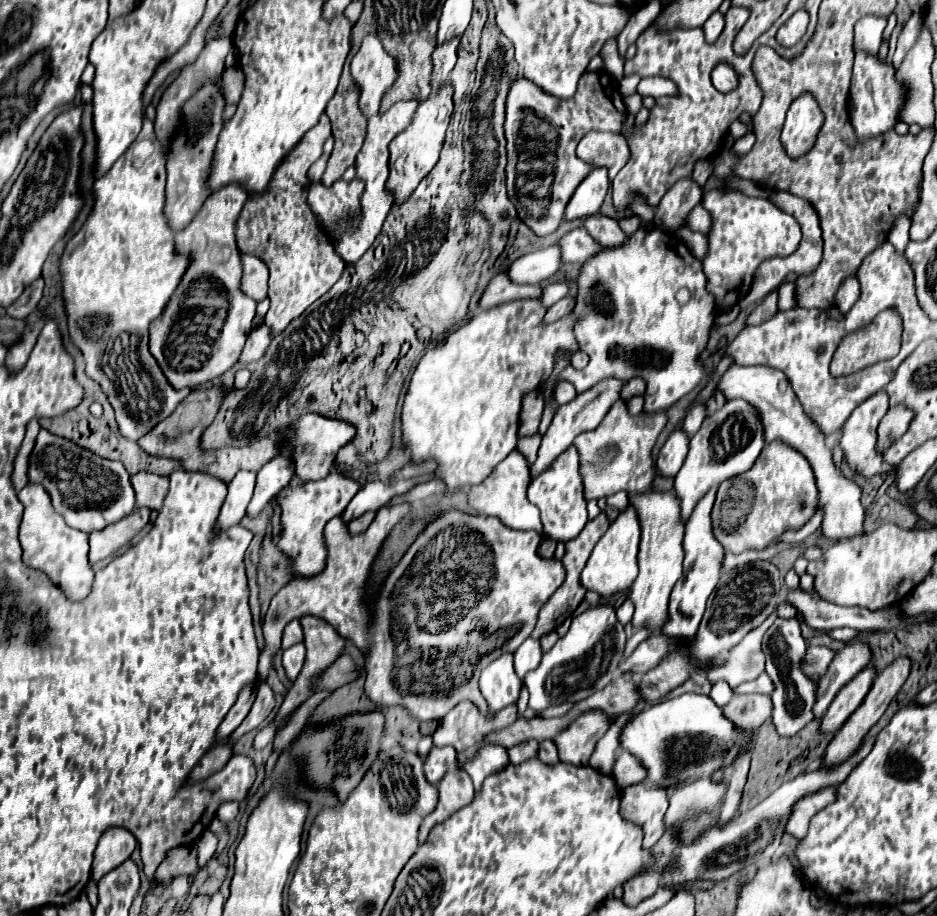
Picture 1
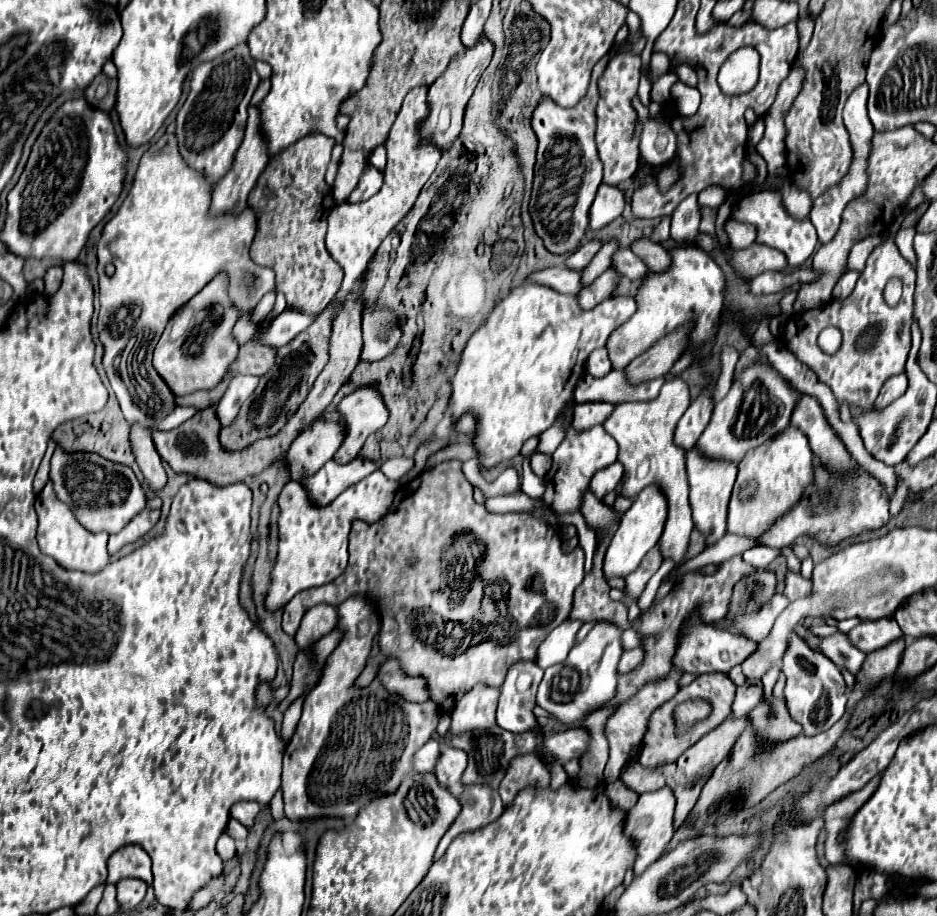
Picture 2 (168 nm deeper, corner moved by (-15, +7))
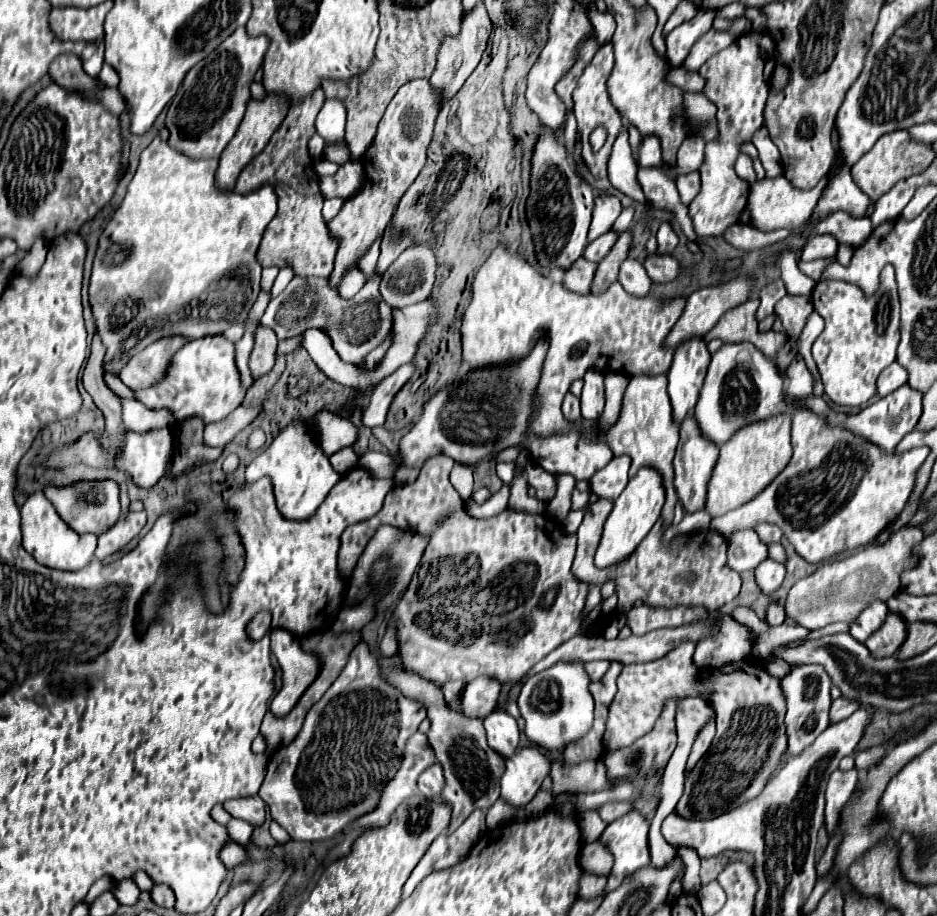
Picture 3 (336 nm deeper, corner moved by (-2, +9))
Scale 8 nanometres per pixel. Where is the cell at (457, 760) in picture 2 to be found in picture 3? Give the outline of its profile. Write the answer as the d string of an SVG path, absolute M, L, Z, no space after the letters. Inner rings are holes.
M434 763L432 767L428 767L420 777L418 777L418 789L424 797L438 801L440 793L444 787L444 773L442 773L442 765Z

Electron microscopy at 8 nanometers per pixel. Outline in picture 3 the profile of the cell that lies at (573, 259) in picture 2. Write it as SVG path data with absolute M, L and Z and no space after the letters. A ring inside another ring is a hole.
M608 231L608 233L604 233L604 235L600 235L598 239L594 239L594 241L590 241L588 245L586 245L586 249L584 249L584 253L582 253L582 257L586 259L586 261L592 261L592 263L598 263L608 251L610 251L610 247L614 245L614 241L616 241L616 233L614 231Z

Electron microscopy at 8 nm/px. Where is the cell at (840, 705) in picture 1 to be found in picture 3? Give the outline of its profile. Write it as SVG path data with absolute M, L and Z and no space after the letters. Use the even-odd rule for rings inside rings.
M888 615L886 623L866 639L866 647L872 657L892 657L906 639L906 625L898 615Z

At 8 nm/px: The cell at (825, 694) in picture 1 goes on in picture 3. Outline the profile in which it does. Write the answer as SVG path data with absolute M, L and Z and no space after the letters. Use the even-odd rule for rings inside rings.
M874 601L872 605L868 605L858 617L856 621L850 623L850 635L854 639L858 639L860 643L864 643L874 631L878 631L884 623L888 615L888 607L884 601Z

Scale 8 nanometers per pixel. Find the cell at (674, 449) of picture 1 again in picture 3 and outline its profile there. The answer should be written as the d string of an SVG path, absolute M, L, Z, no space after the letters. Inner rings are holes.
M694 337L674 351L674 361L668 371L668 395L676 423L682 423L696 407L708 365L710 353L702 337Z

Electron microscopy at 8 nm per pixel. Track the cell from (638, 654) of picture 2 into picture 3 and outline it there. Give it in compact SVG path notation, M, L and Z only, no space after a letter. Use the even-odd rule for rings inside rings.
M590 661L590 663L586 663L586 671L590 671L592 681L598 681L610 669L610 665L612 665L612 661Z

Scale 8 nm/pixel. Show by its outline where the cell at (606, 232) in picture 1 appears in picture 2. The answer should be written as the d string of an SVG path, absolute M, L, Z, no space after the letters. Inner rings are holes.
M639 239L631 245L631 251L645 261L645 265L649 267L649 271L653 273L665 273L671 267L671 255L661 247L651 243L649 239Z

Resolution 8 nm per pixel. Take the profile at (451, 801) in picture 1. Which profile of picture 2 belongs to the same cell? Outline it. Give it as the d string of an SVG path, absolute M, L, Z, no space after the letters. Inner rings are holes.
M487 785L463 787L461 805L463 805L463 809L461 809L459 817L455 819L451 829L445 833L445 837L441 839L441 843L435 851L435 861L437 861L437 857L443 857L443 853L447 851L447 845L451 845L451 841L455 837L459 837L459 833L467 833L471 829L477 829L477 825L491 823L505 809L499 793Z

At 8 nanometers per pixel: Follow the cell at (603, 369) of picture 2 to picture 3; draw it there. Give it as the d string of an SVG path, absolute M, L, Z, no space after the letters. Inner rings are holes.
M588 369L584 375L584 389L582 389L582 417L584 419L598 419L604 411L604 373Z

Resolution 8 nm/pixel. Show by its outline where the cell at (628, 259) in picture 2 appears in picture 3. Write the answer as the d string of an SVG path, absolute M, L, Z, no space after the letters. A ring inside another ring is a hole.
M624 259L620 265L620 273L618 273L618 283L634 297L644 297L652 285L652 281L648 279L644 267L640 265L638 259Z

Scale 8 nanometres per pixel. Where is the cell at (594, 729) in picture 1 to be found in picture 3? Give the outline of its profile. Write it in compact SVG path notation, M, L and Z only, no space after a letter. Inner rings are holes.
M536 745L518 749L506 761L506 771L500 779L502 797L510 799L510 803L526 805L540 789L544 777L550 773L552 763L554 759L550 753L538 749Z

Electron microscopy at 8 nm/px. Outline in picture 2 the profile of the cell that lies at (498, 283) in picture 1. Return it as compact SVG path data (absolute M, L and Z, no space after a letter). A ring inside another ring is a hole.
M555 267L555 269L543 269L531 275L531 281L547 285L559 293L571 293L577 295L583 289L581 283L581 271L573 271L567 267Z

